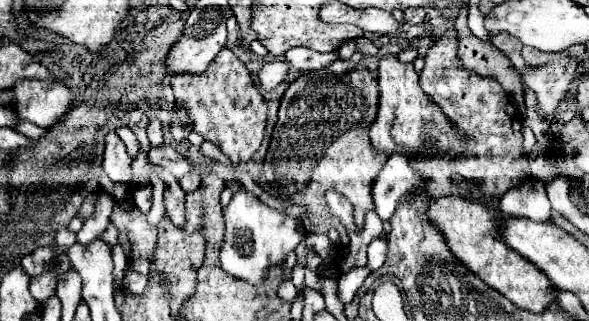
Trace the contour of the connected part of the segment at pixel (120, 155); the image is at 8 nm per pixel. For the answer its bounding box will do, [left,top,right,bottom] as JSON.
[102,131,132,183]

